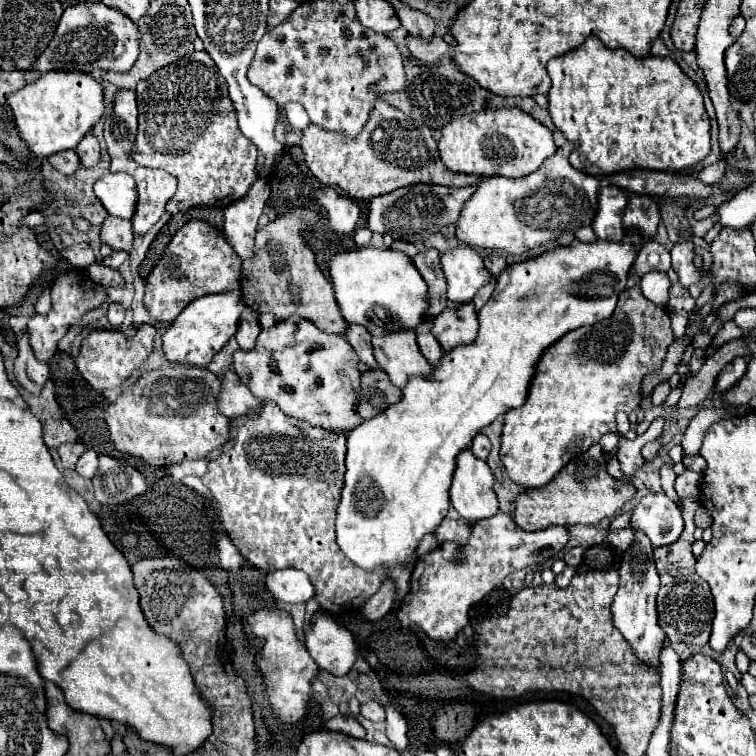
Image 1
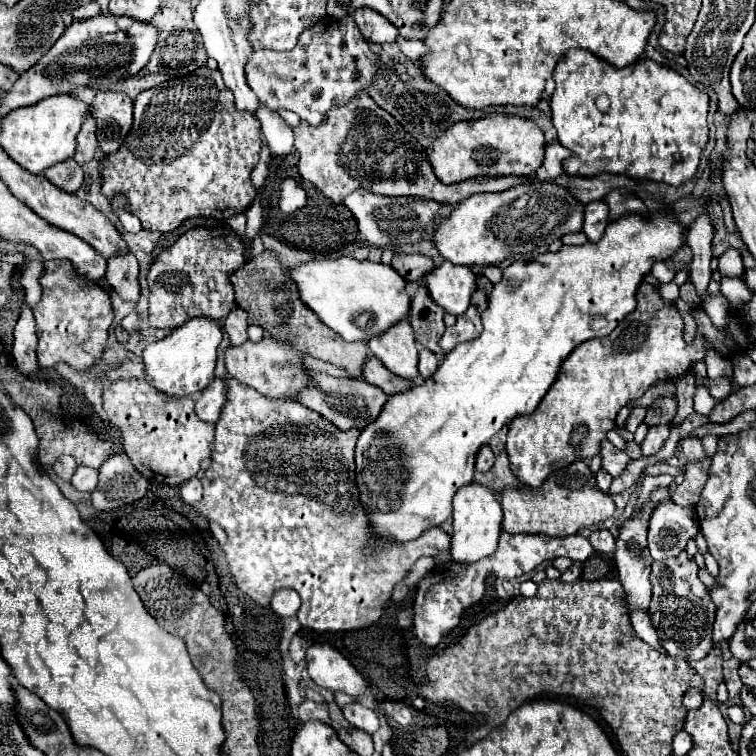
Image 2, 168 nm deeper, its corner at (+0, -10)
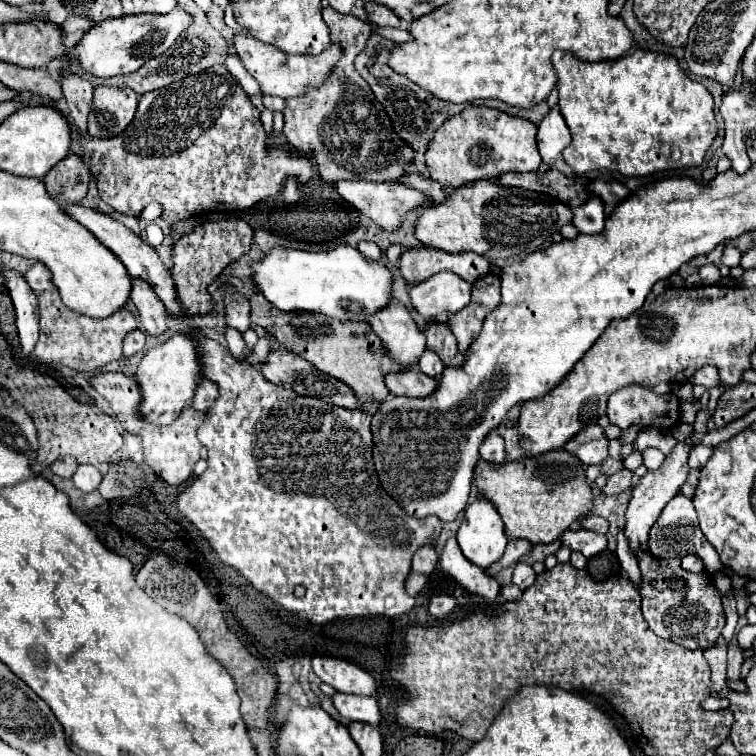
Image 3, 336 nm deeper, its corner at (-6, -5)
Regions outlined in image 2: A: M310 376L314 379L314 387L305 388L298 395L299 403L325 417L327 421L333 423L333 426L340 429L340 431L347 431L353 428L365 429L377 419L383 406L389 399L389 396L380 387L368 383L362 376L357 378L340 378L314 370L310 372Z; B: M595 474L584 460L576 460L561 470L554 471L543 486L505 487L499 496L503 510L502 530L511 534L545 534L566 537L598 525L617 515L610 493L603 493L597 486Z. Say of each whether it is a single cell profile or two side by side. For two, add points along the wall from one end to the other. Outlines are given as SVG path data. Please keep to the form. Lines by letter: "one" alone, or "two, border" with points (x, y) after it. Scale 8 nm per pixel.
A: one
B: one

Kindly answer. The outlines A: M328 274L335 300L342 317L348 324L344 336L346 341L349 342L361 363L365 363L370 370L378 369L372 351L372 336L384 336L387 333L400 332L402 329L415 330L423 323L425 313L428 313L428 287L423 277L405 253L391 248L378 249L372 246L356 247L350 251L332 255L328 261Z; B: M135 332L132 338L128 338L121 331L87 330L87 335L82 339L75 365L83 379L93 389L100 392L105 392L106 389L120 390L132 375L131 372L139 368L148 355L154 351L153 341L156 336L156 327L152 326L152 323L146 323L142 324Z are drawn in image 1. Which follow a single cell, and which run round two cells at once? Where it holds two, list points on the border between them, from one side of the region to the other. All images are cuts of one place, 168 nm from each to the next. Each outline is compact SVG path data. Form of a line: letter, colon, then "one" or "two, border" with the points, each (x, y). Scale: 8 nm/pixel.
A: two, border (348, 324), (360, 324), (371, 336)
B: one

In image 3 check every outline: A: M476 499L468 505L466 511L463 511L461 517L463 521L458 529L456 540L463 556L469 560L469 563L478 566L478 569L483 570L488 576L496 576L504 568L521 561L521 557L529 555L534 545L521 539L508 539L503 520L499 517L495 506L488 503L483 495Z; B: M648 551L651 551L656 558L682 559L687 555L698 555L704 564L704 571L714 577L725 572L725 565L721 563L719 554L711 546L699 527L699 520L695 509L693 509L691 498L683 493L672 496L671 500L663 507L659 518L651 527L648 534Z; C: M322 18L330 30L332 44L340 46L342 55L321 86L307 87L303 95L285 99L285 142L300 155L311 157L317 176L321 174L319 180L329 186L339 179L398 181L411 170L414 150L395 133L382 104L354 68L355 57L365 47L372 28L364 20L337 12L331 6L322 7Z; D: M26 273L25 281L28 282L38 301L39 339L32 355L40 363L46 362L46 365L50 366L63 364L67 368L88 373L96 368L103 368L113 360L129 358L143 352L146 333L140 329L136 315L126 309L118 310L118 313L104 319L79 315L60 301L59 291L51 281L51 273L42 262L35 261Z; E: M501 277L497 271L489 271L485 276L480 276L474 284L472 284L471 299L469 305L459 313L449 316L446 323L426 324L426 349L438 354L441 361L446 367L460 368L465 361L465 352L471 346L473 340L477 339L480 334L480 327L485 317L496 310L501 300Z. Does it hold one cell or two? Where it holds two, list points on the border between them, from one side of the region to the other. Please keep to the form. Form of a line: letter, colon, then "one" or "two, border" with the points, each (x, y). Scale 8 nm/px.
A: two, border (509, 539), (502, 556), (483, 570)
B: one
C: one
D: two, border (139, 329), (134, 329), (122, 340), (121, 351), (124, 356)
E: two, border (447, 323), (447, 327), (455, 339), (456, 346), (463, 355)

